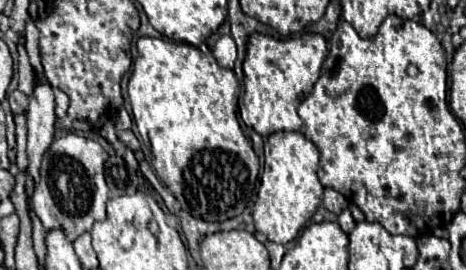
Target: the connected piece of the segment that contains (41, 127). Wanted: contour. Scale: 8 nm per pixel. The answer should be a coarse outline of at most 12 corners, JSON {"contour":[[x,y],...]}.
{"contour":[[35,87],[27,107],[27,173],[37,183],[55,133],[55,97]]}

